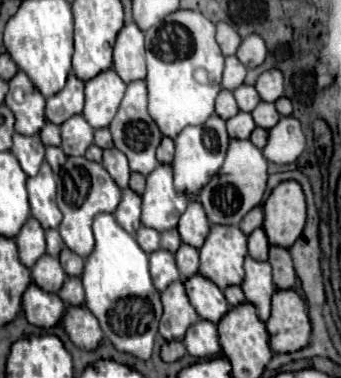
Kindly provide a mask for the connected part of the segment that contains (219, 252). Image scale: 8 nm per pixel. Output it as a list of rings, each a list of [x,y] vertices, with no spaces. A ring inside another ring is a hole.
[[[212,225],[206,243],[200,249],[200,275],[216,283],[222,291],[230,285],[240,285],[244,279],[244,257],[246,257],[248,237],[238,227],[218,227]]]

